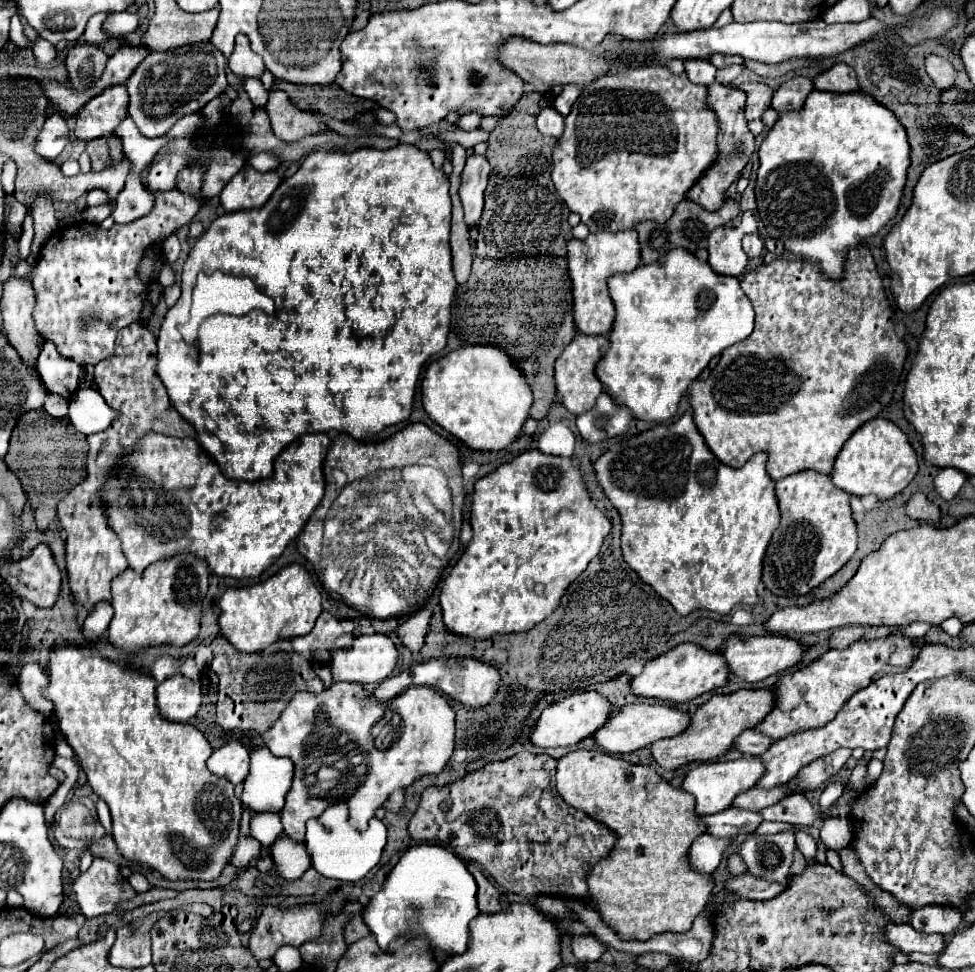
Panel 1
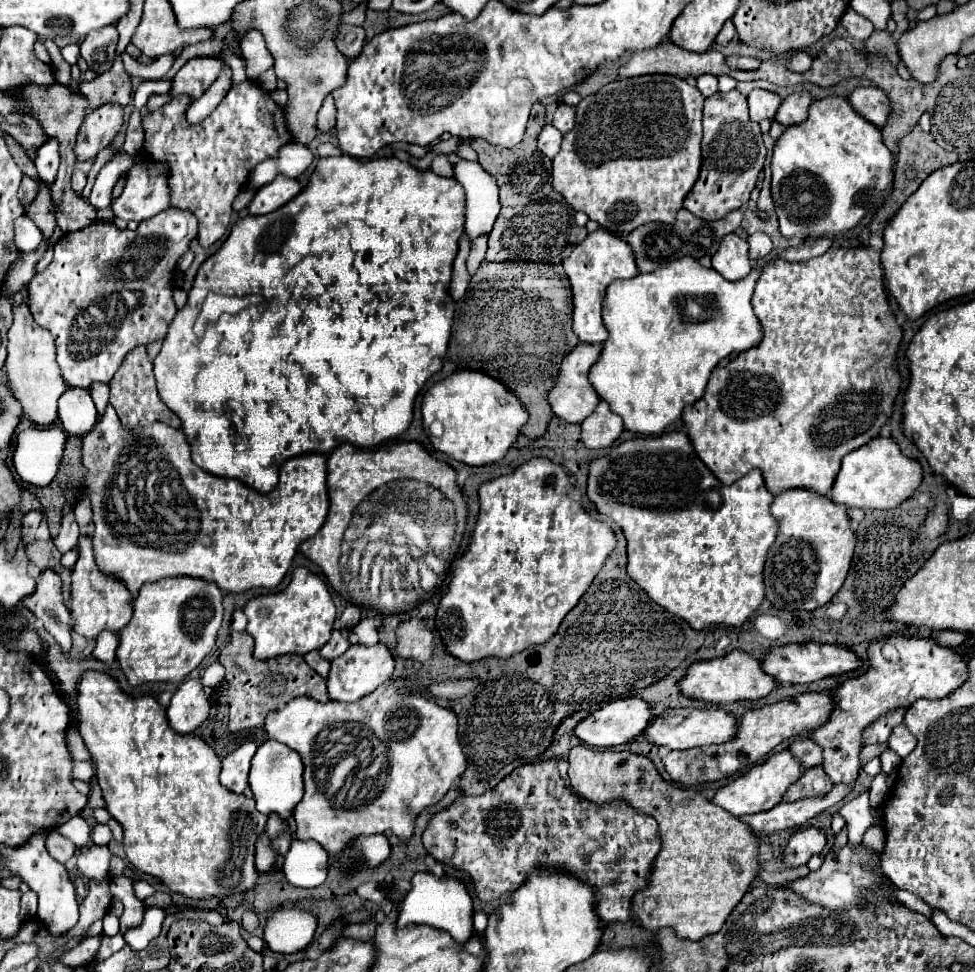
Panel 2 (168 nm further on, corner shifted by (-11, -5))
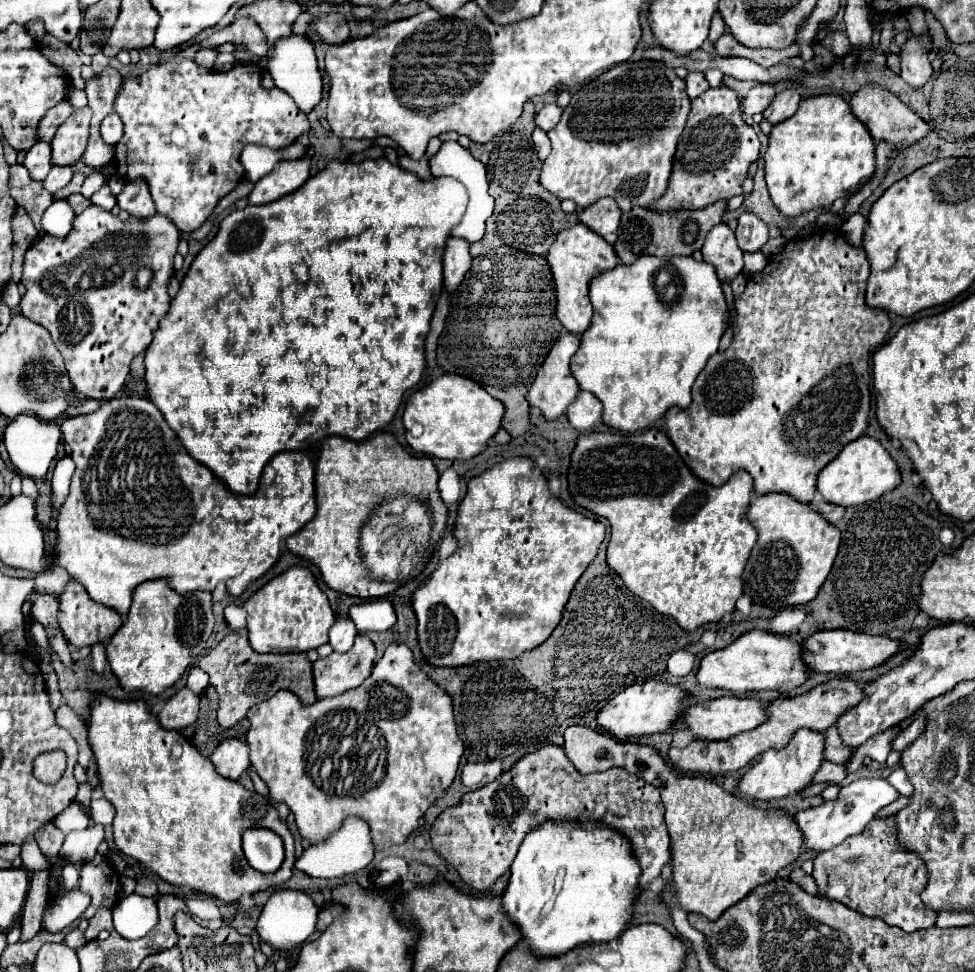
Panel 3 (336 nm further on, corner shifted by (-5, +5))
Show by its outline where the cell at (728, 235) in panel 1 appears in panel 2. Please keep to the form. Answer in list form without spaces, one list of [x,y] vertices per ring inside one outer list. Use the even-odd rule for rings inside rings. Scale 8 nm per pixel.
[[[738,234],[722,238],[718,252],[712,256],[712,268],[726,280],[742,280],[750,274],[752,264],[748,258],[748,242]]]

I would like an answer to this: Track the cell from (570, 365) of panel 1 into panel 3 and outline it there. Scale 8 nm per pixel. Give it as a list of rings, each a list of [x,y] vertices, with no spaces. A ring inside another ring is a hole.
[[[562,332],[560,338],[556,340],[556,344],[552,346],[552,350],[548,352],[544,364],[540,366],[528,394],[526,394],[526,400],[530,402],[532,408],[538,408],[542,412],[544,418],[558,418],[566,412],[568,404],[574,402],[576,394],[580,392],[578,388],[578,382],[574,380],[572,372],[570,372],[570,358],[574,356],[574,352],[578,350],[578,344],[580,344],[580,338],[576,334],[570,334],[570,332]]]

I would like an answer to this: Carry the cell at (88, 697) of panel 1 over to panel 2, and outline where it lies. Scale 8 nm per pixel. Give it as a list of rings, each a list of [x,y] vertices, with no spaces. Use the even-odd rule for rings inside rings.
[[[88,670],[88,672],[82,674],[82,678],[78,682],[78,690],[76,690],[76,714],[78,714],[78,732],[84,738],[84,744],[86,744],[88,752],[90,752],[90,756],[92,756],[92,762],[96,762],[98,784],[102,788],[104,800],[106,800],[106,810],[124,828],[124,850],[126,850],[126,858],[134,864],[134,868],[138,868],[144,874],[152,874],[152,876],[160,878],[172,892],[186,894],[188,898],[230,896],[230,894],[240,894],[240,892],[252,890],[256,886],[256,878],[258,876],[256,876],[256,866],[254,866],[254,838],[264,832],[266,816],[260,814],[254,808],[254,800],[252,798],[246,798],[244,794],[234,794],[234,792],[226,790],[220,784],[220,780],[218,780],[220,756],[214,752],[212,746],[208,746],[202,738],[198,738],[194,734],[178,734],[178,732],[174,732],[170,728],[170,724],[168,724],[166,708],[162,704],[158,704],[158,700],[154,696],[138,696],[138,698],[132,698],[132,696],[128,696],[120,688],[118,680],[114,680],[106,672]]]

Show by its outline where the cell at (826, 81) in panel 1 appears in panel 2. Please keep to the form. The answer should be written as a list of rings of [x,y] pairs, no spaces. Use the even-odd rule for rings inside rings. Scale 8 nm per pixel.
[[[858,86],[854,88],[854,92],[848,94],[848,102],[852,104],[852,108],[864,116],[866,120],[870,120],[876,126],[884,126],[888,114],[890,114],[890,100],[888,96],[876,88],[876,86]]]

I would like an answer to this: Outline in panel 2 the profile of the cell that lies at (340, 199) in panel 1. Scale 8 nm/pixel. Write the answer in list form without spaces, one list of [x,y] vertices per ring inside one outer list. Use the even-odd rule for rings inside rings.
[[[342,154],[342,156],[336,156],[336,158],[320,158],[318,164],[316,164],[316,170],[312,172],[306,188],[296,196],[292,198],[288,204],[284,204],[282,208],[266,214],[266,216],[246,216],[246,218],[240,218],[228,238],[224,240],[224,244],[218,248],[216,254],[212,254],[198,270],[196,274],[196,280],[194,280],[194,286],[192,290],[188,292],[188,302],[182,310],[178,310],[176,318],[170,322],[170,328],[168,328],[168,334],[164,338],[164,344],[162,344],[162,350],[160,354],[156,356],[154,360],[154,376],[156,376],[156,384],[158,384],[158,392],[160,392],[160,398],[162,402],[182,420],[182,432],[186,434],[190,446],[192,446],[192,460],[194,464],[198,464],[202,470],[210,472],[210,474],[216,474],[216,476],[226,476],[226,478],[238,478],[242,480],[246,486],[258,490],[258,492],[270,492],[276,482],[278,482],[278,468],[282,462],[286,462],[288,458],[292,456],[300,456],[300,454],[308,454],[308,452],[332,452],[336,446],[340,446],[342,442],[350,442],[358,448],[376,448],[380,446],[382,442],[390,440],[390,438],[396,438],[400,434],[404,434],[408,430],[408,426],[412,424],[412,418],[414,418],[414,402],[416,402],[416,396],[418,392],[422,390],[422,386],[426,384],[426,380],[438,372],[444,364],[444,358],[446,358],[446,352],[448,352],[448,340],[450,340],[450,332],[452,332],[452,320],[454,320],[454,300],[450,298],[450,278],[452,278],[452,262],[454,262],[454,254],[458,252],[458,240],[464,232],[464,190],[460,186],[458,180],[454,178],[442,178],[438,174],[434,174],[432,170],[418,170],[414,168],[410,162],[400,162],[398,158],[374,158],[374,160],[360,160],[360,158],[354,158],[354,156],[348,156],[348,154]],[[208,290],[218,290],[219,294],[226,294],[229,296],[245,296],[245,294],[262,294],[266,298],[266,302],[262,306],[250,306],[246,310],[242,310],[240,314],[234,314],[234,316],[220,316],[216,324],[212,324],[206,332],[202,332],[200,336],[194,336],[192,332],[192,326],[194,322],[202,322],[200,312],[202,312],[202,302],[208,294]]]

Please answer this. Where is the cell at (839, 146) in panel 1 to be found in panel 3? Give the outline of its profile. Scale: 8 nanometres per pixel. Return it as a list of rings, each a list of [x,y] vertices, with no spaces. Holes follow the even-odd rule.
[[[822,94],[814,98],[804,98],[794,116],[774,124],[770,132],[770,144],[764,154],[766,162],[766,186],[774,206],[780,210],[782,216],[794,218],[808,210],[824,208],[834,204],[838,198],[844,198],[854,188],[860,188],[876,170],[874,158],[874,142],[870,132],[866,130],[860,120],[850,112],[848,102],[836,94]]]

